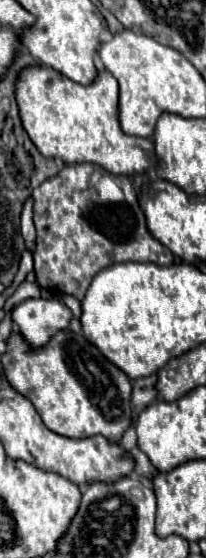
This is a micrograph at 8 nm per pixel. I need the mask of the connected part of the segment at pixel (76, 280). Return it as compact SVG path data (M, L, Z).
M64 164L64 168L34 188L34 224L36 224L36 250L34 250L34 274L42 288L54 288L62 294L70 294L78 300L86 294L90 280L110 264L118 262L152 262L158 266L170 266L174 262L172 252L158 244L146 228L142 210L138 208L136 192L126 176L112 176L122 188L124 202L120 206L100 204L94 192L88 188L88 176L96 170L96 164Z

